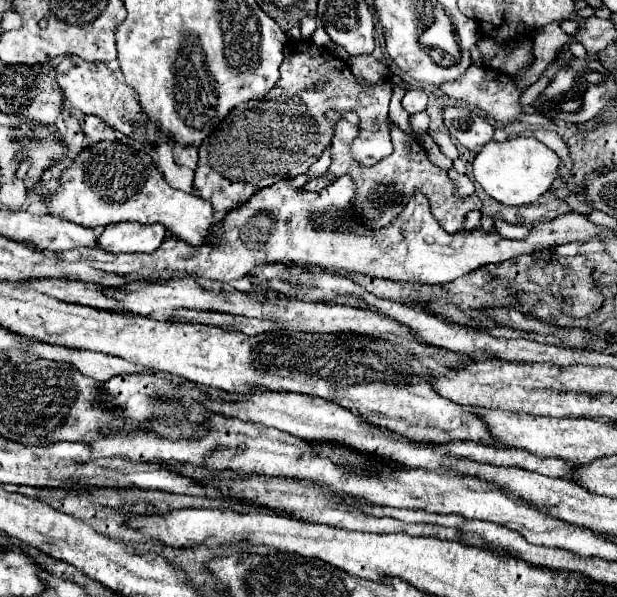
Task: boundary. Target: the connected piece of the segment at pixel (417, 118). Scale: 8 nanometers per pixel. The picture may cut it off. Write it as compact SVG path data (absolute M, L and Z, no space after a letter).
M427 112L411 114L409 116L409 122L411 122L411 128L413 130L427 130L429 128L429 114Z

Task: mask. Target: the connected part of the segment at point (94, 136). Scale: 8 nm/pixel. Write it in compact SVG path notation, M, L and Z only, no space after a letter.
M81 116L81 130L89 138L91 144L97 144L101 140L115 140L115 130L107 128L99 118L95 116Z

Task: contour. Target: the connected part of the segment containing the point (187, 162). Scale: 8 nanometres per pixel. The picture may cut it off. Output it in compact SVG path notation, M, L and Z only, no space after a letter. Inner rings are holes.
M175 144L173 146L173 156L175 162L187 168L195 168L197 166L197 146L185 146L185 144Z

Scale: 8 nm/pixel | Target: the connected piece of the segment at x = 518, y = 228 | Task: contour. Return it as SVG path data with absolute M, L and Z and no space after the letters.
M493 217L492 220L495 224L496 230L505 238L520 240L527 237L530 233L530 230L524 224L510 224L497 217Z

